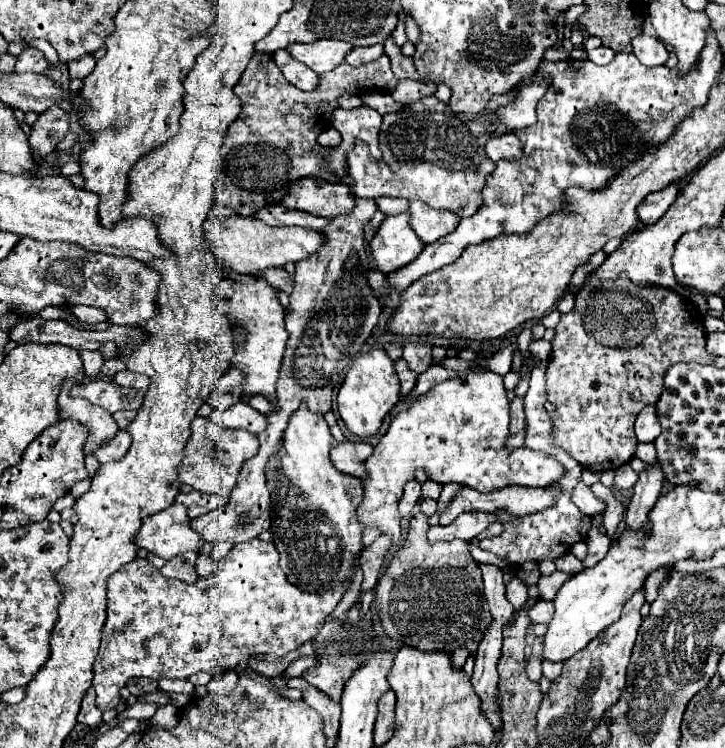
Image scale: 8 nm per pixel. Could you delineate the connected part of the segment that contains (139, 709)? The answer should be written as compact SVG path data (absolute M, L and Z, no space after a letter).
M137 702L135 706L131 706L131 708L127 708L123 714L119 714L119 720L117 720L117 724L121 724L125 718L135 718L135 720L151 720L153 718L153 714L157 712L157 704L153 704L153 702Z

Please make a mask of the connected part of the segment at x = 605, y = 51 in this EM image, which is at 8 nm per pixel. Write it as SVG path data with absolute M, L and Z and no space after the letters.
M599 46L593 52L589 52L589 60L595 64L609 64L615 58L615 52L607 46Z

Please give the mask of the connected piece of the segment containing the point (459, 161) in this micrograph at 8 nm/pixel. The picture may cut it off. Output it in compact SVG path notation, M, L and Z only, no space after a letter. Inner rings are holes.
M533 74L517 84L517 96L513 102L471 124L463 124L455 114L445 112L403 110L399 114L389 114L389 122L385 122L381 130L383 162L371 160L369 148L363 142L357 142L347 154L353 194L359 198L391 196L421 200L435 210L455 212L459 218L473 216L481 206L481 190L487 176L495 168L495 162L491 162L485 154L485 140L489 140L489 136L503 136L519 128L533 126L537 120L535 106L547 88L549 78L537 78ZM415 150L437 150L441 158L401 158L411 154L415 156Z

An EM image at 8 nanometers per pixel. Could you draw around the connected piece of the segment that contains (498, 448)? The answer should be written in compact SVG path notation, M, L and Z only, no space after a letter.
M465 372L459 378L435 384L409 410L391 420L387 434L375 446L373 456L367 458L365 468L369 478L363 480L365 498L357 510L359 522L363 526L377 526L383 534L391 536L391 558L401 548L401 514L397 504L403 486L413 480L415 468L425 468L435 482L459 482L479 492L493 492L511 484L545 488L565 474L563 466L543 452L529 448L507 450L507 436L509 400L503 388L503 376L495 372Z

